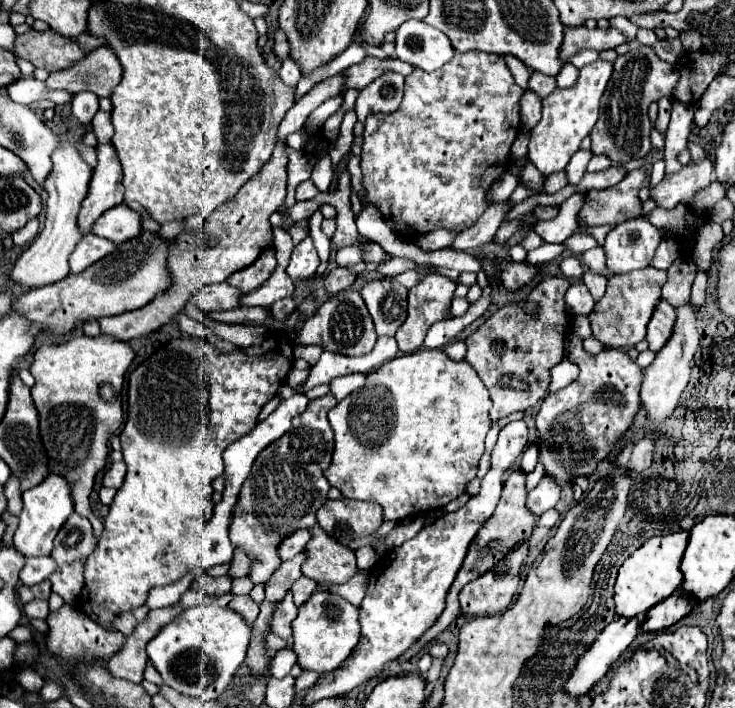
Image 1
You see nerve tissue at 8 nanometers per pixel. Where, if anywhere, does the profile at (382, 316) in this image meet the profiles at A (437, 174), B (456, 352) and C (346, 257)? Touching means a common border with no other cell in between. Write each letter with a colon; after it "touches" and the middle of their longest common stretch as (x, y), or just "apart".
A: apart
B: apart
C: apart

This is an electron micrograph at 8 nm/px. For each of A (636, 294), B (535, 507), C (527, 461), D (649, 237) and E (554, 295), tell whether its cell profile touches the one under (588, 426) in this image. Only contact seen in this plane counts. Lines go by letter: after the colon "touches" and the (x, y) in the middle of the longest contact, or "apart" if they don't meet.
A: touches (614, 347)
B: touches (552, 479)
C: touches (538, 451)
D: apart
E: touches (563, 344)

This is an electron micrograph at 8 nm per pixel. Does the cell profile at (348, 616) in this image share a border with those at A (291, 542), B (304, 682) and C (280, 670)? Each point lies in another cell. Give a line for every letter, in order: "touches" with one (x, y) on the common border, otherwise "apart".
A: apart
B: touches (313, 671)
C: touches (295, 654)

